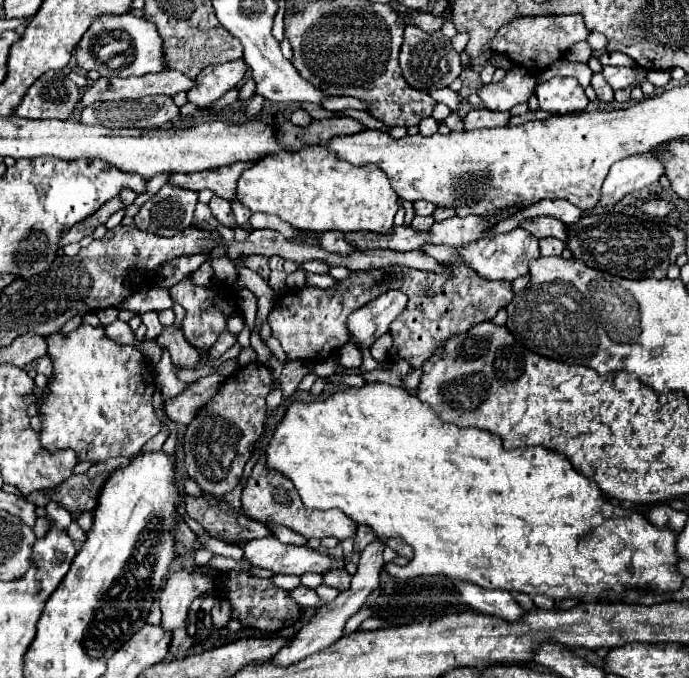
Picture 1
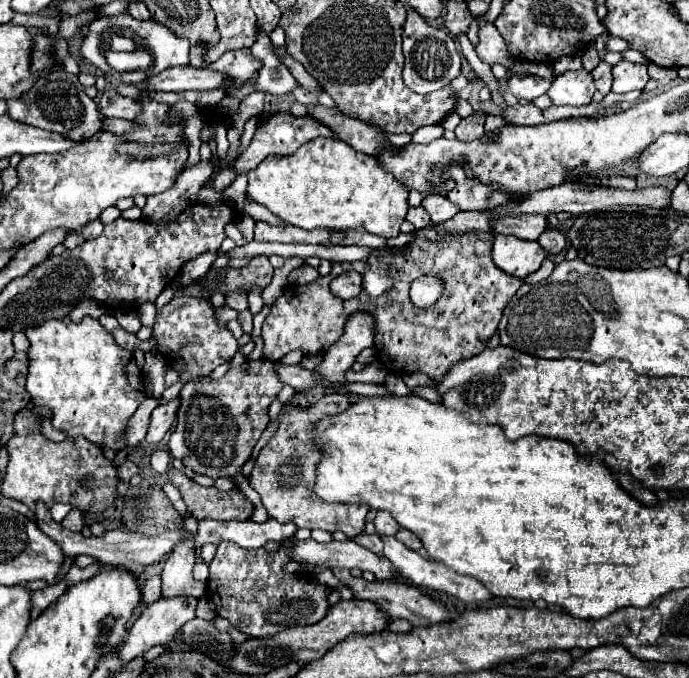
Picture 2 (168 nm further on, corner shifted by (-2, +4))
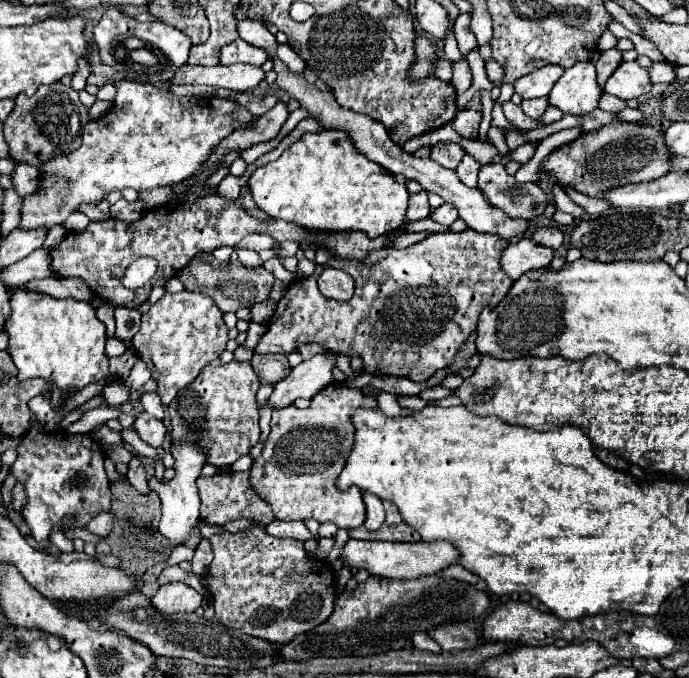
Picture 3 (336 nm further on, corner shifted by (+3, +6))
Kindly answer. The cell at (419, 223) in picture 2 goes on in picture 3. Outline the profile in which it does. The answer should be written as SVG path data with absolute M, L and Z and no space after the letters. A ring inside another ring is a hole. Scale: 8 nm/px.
M420 190L418 194L412 194L410 196L410 204L408 204L406 218L410 222L414 222L414 220L428 218L428 214L430 214L430 208L428 208L428 192L426 190Z

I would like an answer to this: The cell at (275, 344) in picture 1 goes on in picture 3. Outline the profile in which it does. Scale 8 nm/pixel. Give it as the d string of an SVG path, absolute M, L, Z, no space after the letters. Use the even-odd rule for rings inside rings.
M441 385L423 390L419 396L426 401L433 401L448 397L454 394L454 390L447 389Z

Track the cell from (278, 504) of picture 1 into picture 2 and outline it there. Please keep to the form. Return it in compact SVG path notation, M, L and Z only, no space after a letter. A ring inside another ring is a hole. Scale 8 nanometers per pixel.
M333 392L325 398L321 398L311 410L301 410L299 406L285 404L279 416L279 430L277 434L267 442L267 446L259 452L255 458L253 470L249 474L249 484L251 488L259 494L267 514L279 522L291 522L297 528L321 528L327 532L345 532L349 538L355 538L363 532L365 526L365 516L369 512L367 504L327 504L321 498L315 496L313 486L315 486L315 468L317 462L321 460L319 450L313 446L311 428L313 424L327 416L327 414L339 414L343 412L351 400L341 394Z

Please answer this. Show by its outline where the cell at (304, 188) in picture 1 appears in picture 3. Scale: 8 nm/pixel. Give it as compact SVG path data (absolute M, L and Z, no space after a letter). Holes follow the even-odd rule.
M342 130L304 134L288 150L284 150L278 160L258 168L252 174L248 188L254 196L256 206L272 218L290 220L308 230L360 230L366 232L370 238L378 238L390 230L396 230L406 220L410 196L404 176L390 174L380 164L374 164L372 160L362 156Z

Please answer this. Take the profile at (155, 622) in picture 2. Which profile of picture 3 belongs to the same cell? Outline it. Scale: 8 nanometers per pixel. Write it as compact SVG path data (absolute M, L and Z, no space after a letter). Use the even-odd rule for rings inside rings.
M174 582L174 584L164 584L152 598L152 604L162 612L162 614L176 614L176 612L194 612L202 604L202 594L198 594L194 588Z

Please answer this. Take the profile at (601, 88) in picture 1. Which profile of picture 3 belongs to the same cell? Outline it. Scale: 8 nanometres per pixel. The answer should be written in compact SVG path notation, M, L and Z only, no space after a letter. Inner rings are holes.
M610 48L606 52L600 52L596 60L596 72L598 72L598 84L604 86L606 80L612 76L612 72L618 68L622 62L622 52L618 48Z

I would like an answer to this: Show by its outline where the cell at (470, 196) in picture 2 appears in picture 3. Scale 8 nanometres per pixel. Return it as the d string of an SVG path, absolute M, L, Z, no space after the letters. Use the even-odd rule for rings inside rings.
M484 164L478 174L478 188L490 204L514 220L534 220L544 214L546 196L534 182L516 182L502 164Z

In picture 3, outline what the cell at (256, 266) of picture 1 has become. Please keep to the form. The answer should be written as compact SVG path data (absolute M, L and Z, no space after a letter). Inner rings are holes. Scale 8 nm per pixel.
M192 260L182 270L182 284L190 292L202 292L202 294L208 294L210 298L214 298L222 312L236 312L240 308L250 308L256 302L268 300L268 294L270 294L272 284L274 284L274 276L268 270L264 270L262 266L252 270L252 268L240 266L238 262L226 264L226 266L222 266L222 264L212 266L206 262Z

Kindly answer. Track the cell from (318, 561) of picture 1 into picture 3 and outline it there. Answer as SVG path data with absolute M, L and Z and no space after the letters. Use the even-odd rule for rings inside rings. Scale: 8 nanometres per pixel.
M348 540L342 550L342 560L354 568L366 568L372 576L380 578L418 578L436 574L452 564L460 564L460 552L444 540L436 542L384 542L384 540Z

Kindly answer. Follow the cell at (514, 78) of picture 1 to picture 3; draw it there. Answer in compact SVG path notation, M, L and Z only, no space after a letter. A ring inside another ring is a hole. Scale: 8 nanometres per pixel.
M542 66L514 82L514 88L522 98L542 98L550 94L550 88L558 82L562 72L562 66Z

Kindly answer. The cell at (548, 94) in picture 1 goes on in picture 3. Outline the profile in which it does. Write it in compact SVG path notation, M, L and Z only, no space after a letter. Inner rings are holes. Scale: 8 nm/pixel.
M578 62L566 68L560 80L550 92L550 104L560 108L564 114L590 114L598 108L598 100L604 90L596 82L596 70L592 62Z

